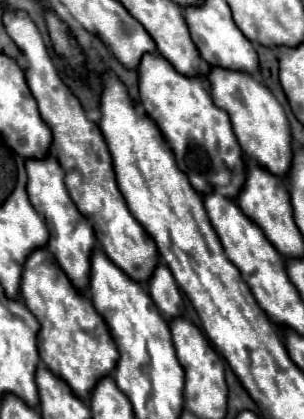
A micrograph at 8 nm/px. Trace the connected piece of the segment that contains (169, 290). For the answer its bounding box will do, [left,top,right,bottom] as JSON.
[149,263,181,321]

